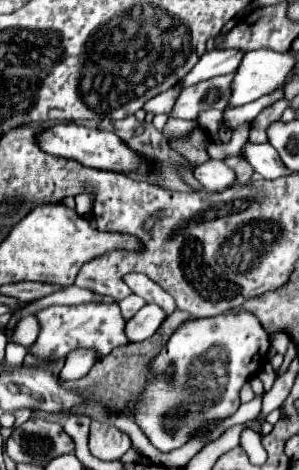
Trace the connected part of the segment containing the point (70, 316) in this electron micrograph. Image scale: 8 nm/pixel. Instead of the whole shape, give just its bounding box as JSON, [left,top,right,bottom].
[28,303,130,363]

